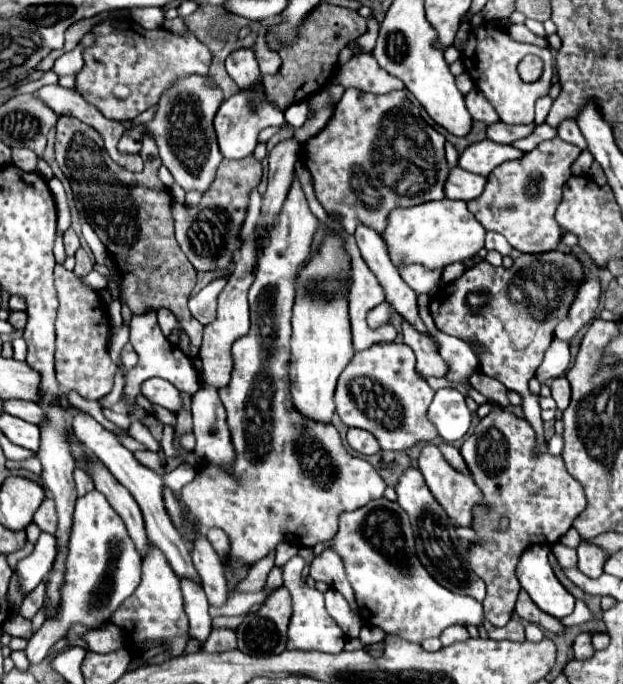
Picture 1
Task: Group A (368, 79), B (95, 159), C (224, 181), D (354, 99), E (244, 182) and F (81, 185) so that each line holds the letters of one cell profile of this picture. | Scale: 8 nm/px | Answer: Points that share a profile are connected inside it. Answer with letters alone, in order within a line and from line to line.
A
B F
C E
D

